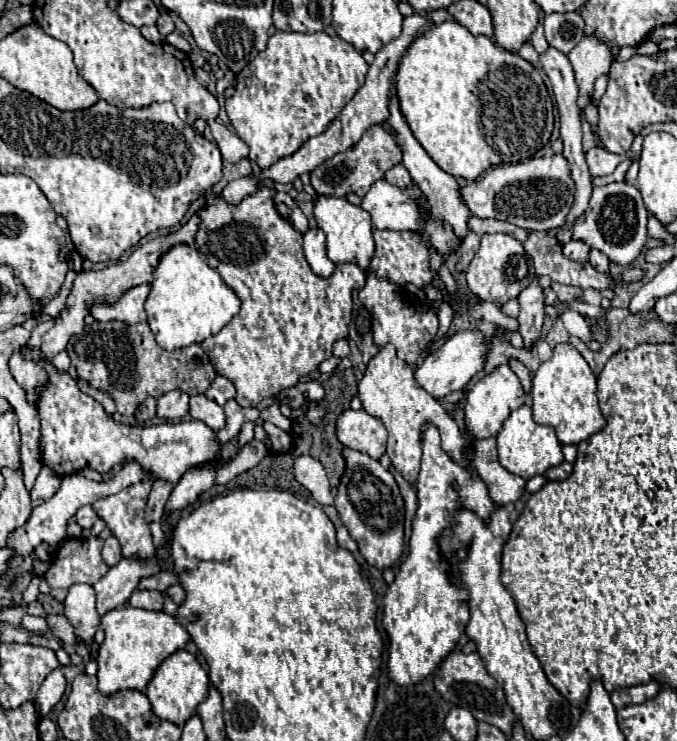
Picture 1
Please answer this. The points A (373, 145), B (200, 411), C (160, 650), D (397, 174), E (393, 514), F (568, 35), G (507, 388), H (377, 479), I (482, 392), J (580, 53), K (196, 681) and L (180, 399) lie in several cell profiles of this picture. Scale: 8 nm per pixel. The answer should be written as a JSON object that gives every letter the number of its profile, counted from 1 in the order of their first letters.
{"A":1,"B":2,"C":3,"D":4,"E":5,"F":6,"G":7,"H":5,"I":7,"J":8,"K":9,"L":10}

